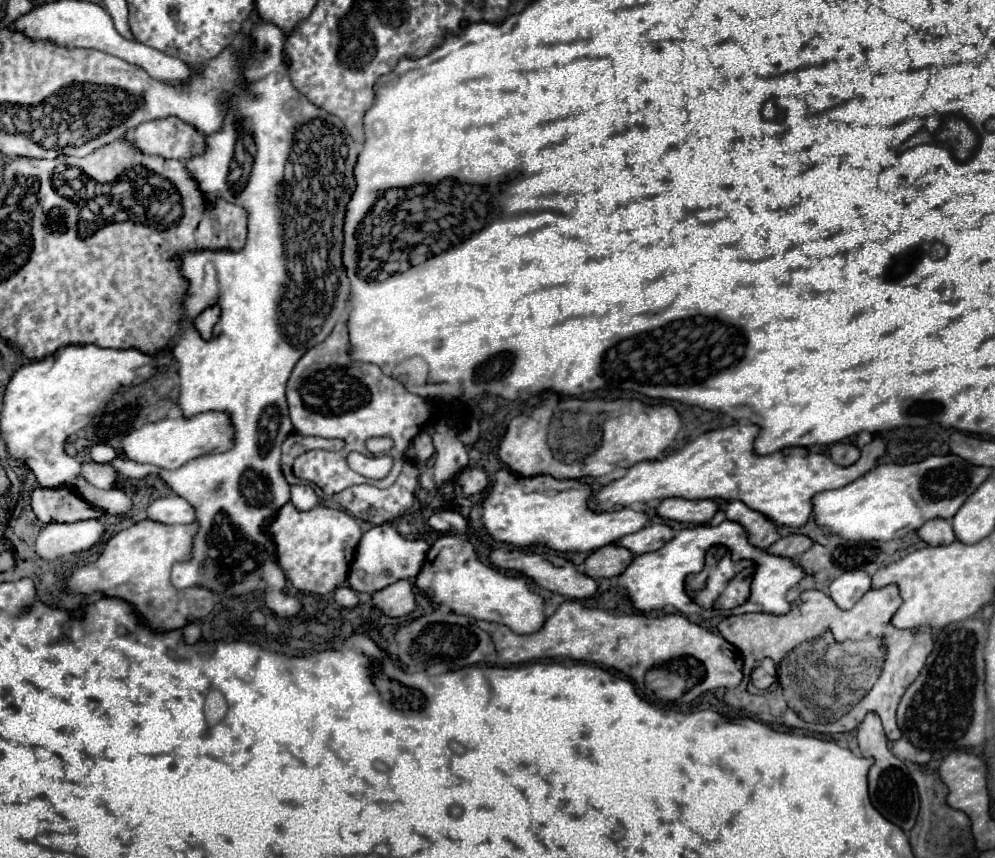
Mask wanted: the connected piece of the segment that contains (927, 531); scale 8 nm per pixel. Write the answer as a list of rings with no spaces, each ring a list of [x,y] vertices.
[[[944,518],[928,520],[922,528],[918,528],[918,536],[920,536],[920,540],[926,542],[928,546],[952,544],[952,542],[956,540],[956,536],[954,536],[954,532],[952,532],[950,520],[944,520]]]

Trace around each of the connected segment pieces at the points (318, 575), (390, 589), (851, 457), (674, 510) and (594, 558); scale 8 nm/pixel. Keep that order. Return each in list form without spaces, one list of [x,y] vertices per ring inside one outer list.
[[[290,502],[280,508],[268,532],[276,542],[278,564],[286,572],[288,580],[296,590],[314,594],[328,594],[346,582],[354,550],[362,536],[354,516],[344,510],[320,504],[314,510],[298,512]]]
[[[398,580],[398,582],[374,592],[372,602],[384,616],[390,616],[390,618],[406,616],[416,608],[414,590],[408,580]]]
[[[838,442],[830,448],[830,458],[840,466],[852,466],[860,458],[860,450],[850,442]]]
[[[666,498],[656,508],[656,514],[664,520],[674,520],[682,524],[708,524],[716,514],[718,506],[714,500],[684,500],[684,498]]]
[[[608,544],[604,548],[594,550],[584,560],[584,574],[590,578],[612,578],[622,574],[630,562],[632,562],[632,552],[616,544]]]

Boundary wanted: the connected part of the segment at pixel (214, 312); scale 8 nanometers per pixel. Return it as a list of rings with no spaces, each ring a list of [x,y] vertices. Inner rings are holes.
[[[212,306],[212,308],[208,308],[208,310],[204,310],[196,320],[194,320],[194,326],[198,328],[198,332],[202,334],[202,338],[210,338],[212,336],[212,326],[218,322],[218,318],[220,318],[220,310],[218,310],[218,306]]]

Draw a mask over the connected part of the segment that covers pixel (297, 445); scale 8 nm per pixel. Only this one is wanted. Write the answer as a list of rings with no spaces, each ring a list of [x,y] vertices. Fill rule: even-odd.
[[[290,434],[284,444],[282,444],[282,472],[290,484],[296,484],[296,478],[292,476],[292,462],[296,460],[298,452],[308,452],[308,450],[336,450],[336,440],[326,440],[326,438],[312,438],[312,436],[300,436],[300,434]]]

